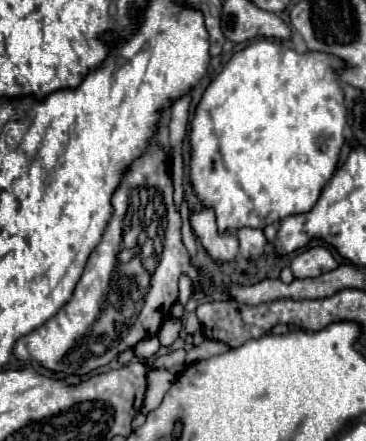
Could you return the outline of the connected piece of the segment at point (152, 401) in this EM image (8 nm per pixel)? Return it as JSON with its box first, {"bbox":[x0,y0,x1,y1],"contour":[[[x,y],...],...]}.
{"bbox":[141,370,173,414],"contour":[[[151,370],[147,374],[149,386],[147,386],[147,394],[145,394],[145,402],[141,412],[149,414],[151,410],[155,410],[159,406],[159,402],[163,400],[163,394],[169,390],[171,382],[173,382],[173,374],[167,370]]]}

